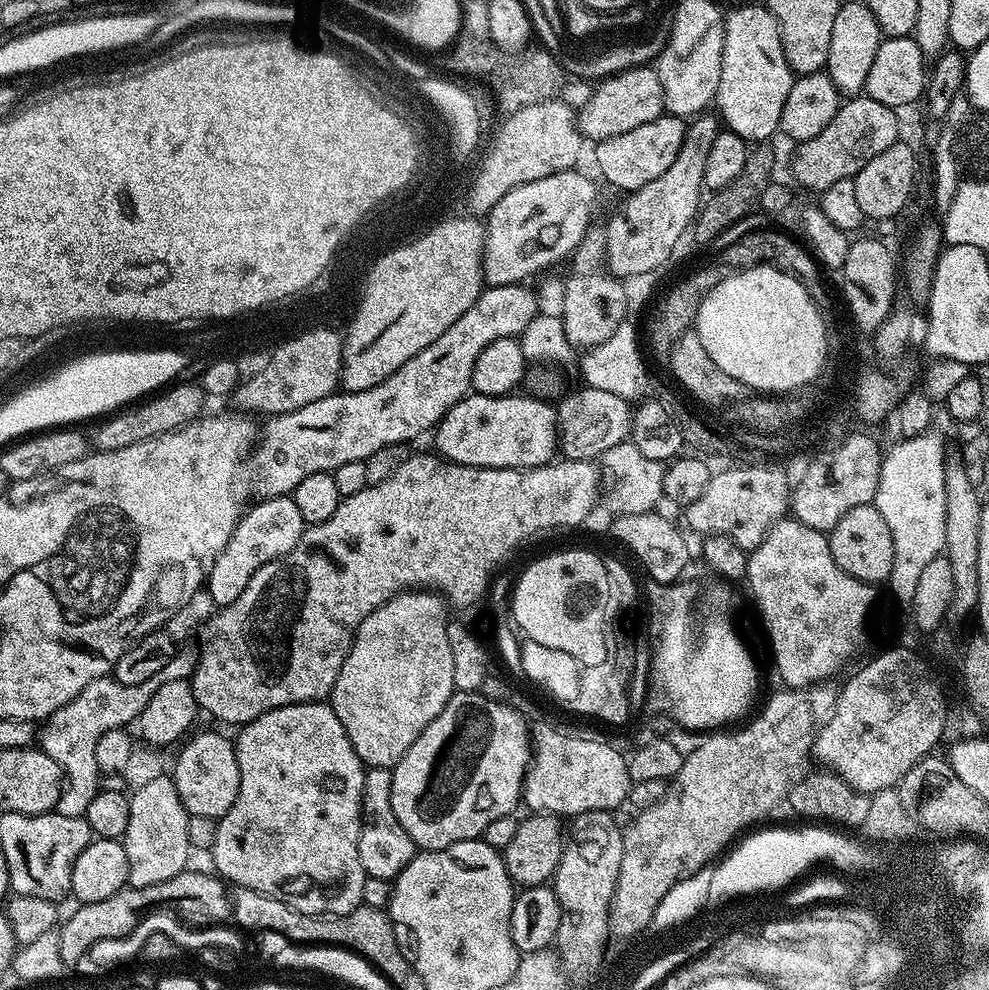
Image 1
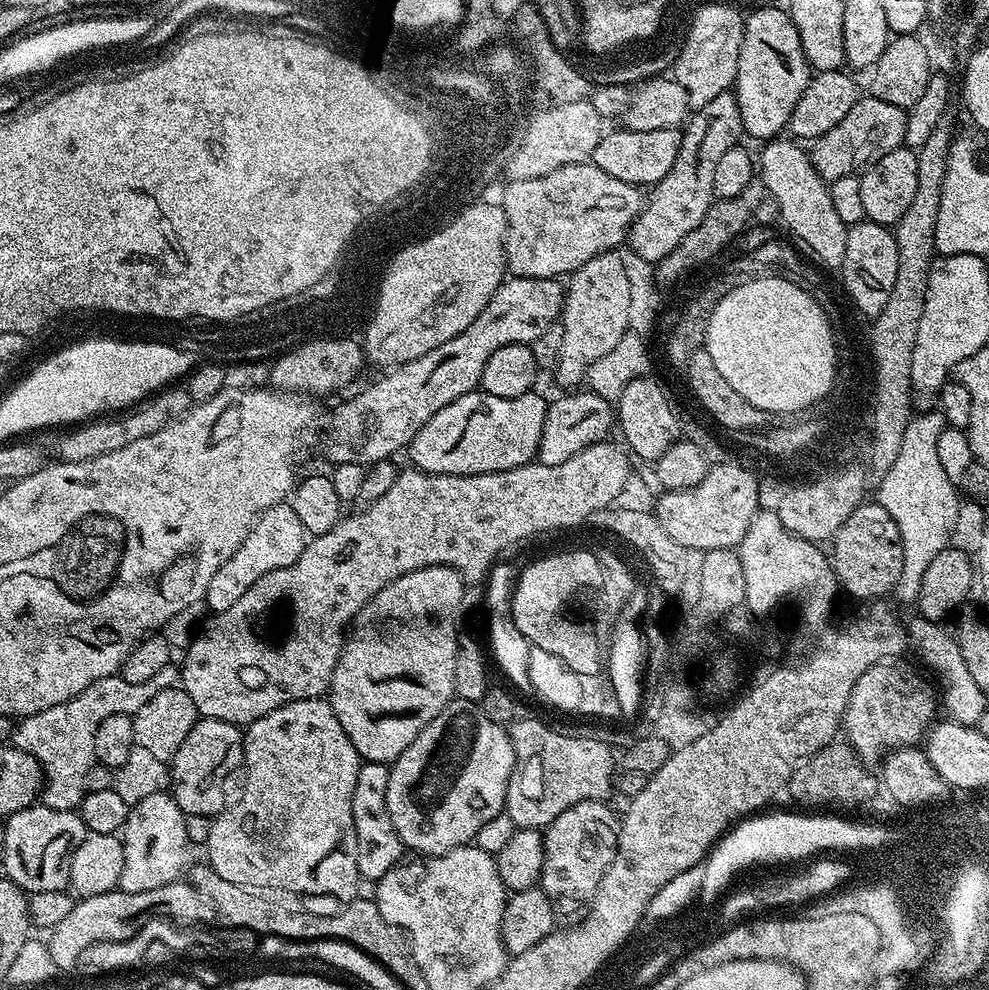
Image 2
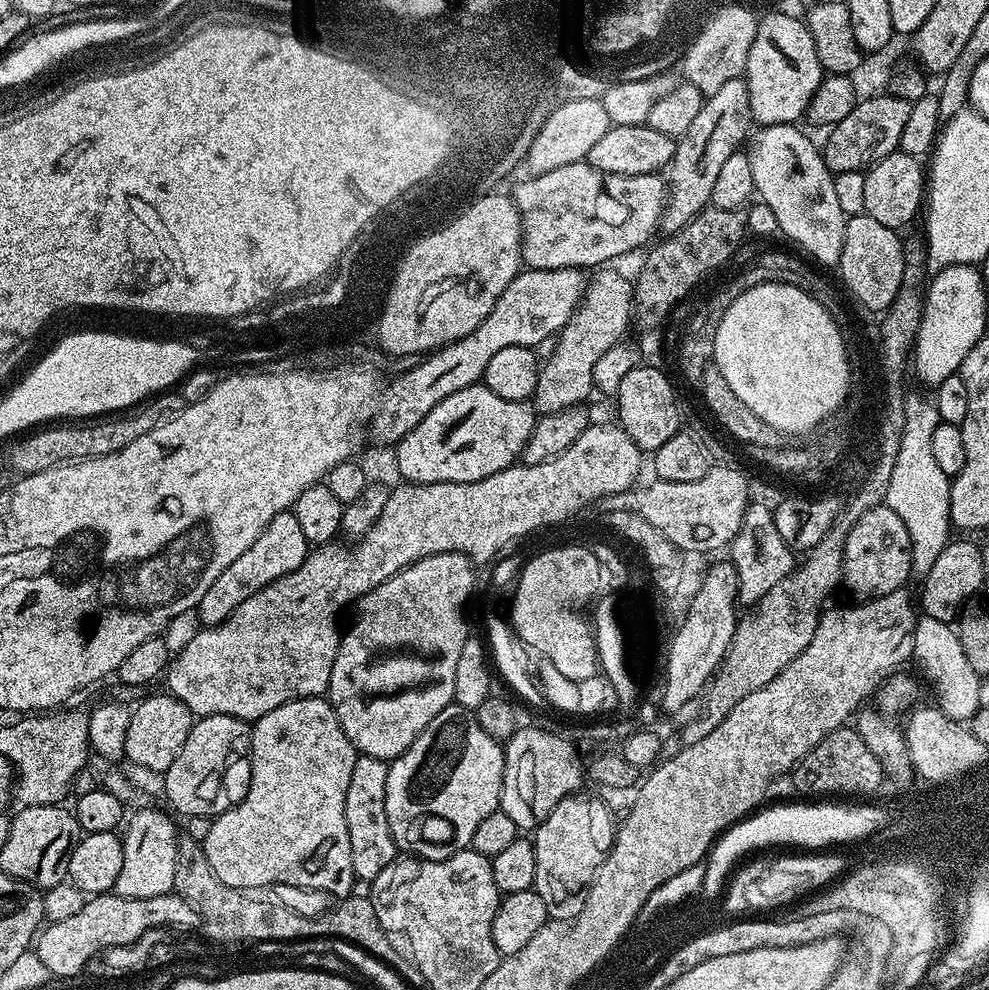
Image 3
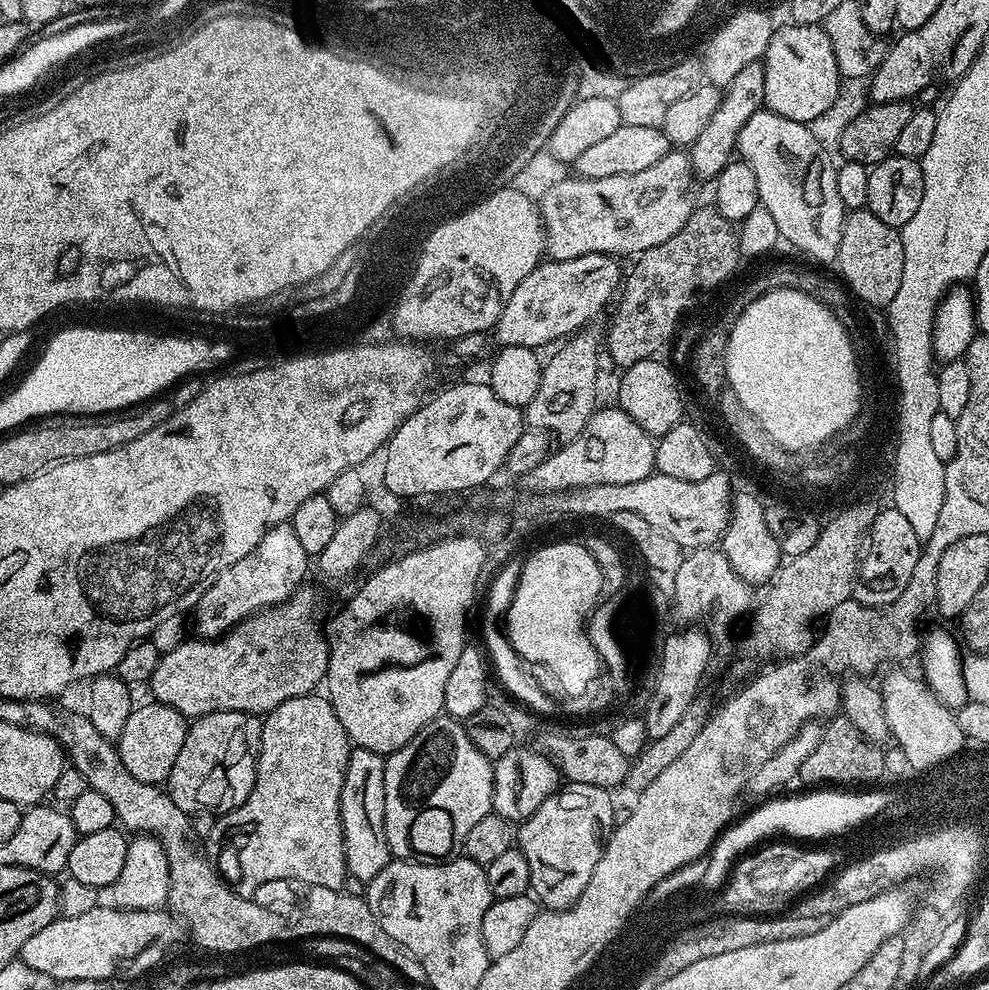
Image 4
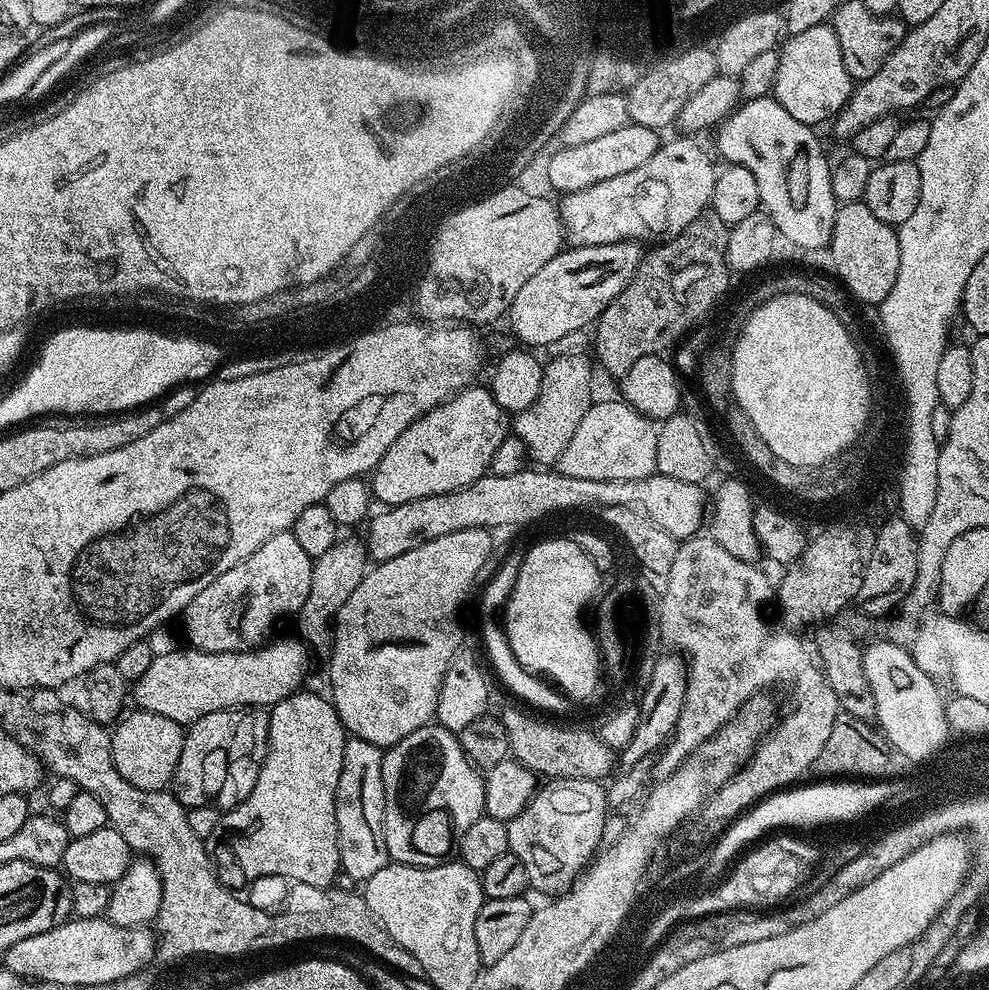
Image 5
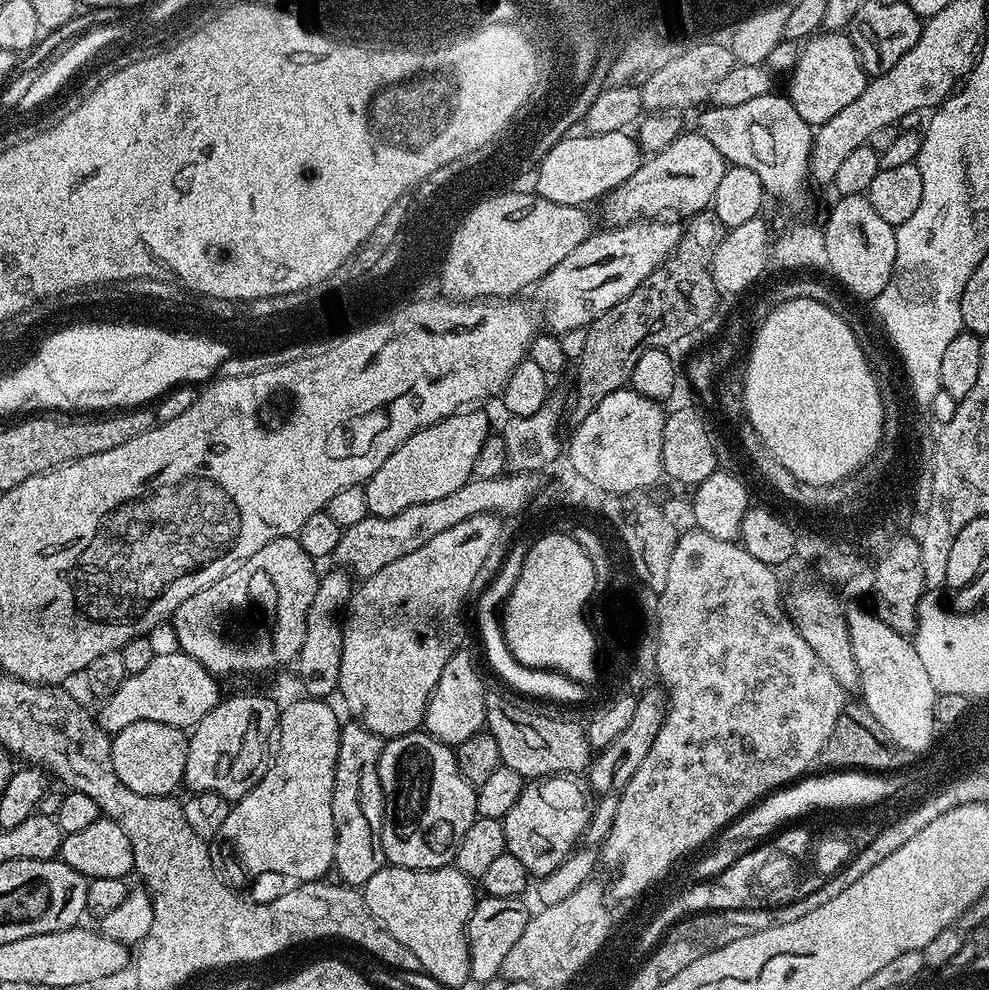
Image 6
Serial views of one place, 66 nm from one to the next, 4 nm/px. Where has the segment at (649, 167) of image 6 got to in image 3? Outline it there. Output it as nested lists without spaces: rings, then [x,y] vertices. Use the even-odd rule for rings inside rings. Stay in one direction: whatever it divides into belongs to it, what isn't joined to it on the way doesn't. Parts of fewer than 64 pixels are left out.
[[[586,162],[558,166],[558,170],[542,172],[528,179],[532,180],[522,181],[514,191],[514,203],[520,215],[520,258],[528,268],[538,270],[592,270],[635,248],[643,249],[661,227],[661,216],[670,191],[665,177],[655,172],[629,176],[606,174]]]

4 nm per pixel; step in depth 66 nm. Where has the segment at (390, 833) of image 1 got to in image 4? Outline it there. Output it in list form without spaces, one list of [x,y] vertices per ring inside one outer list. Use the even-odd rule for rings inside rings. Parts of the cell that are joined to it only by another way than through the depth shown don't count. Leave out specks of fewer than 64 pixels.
[[[353,747],[348,753],[346,778],[342,782],[340,817],[344,835],[344,853],[349,876],[362,881],[373,880],[392,861],[393,854],[386,842],[385,757],[374,750]]]

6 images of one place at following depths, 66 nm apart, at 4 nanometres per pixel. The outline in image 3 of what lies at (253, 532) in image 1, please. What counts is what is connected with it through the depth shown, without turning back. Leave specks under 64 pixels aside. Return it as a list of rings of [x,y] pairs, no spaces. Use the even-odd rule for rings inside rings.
[[[290,510],[270,518],[270,526],[266,526],[266,530],[258,534],[254,546],[250,546],[250,550],[246,550],[246,554],[240,555],[235,562],[230,562],[230,566],[226,566],[226,570],[222,570],[218,578],[214,578],[214,586],[210,586],[210,590],[206,590],[206,594],[200,599],[198,611],[201,625],[222,623],[233,610],[242,606],[242,602],[246,602],[246,598],[258,594],[267,584],[298,570],[309,551],[306,534],[302,534],[302,526]]]

